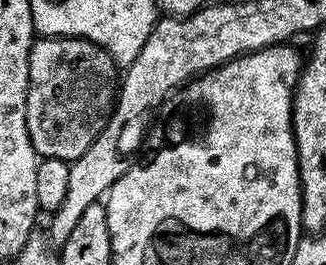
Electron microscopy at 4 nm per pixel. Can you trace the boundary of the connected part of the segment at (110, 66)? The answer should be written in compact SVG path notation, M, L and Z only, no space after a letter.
M43 36L35 39L28 58L28 102L26 103L26 121L28 138L43 160L60 158L72 162L96 142L104 130L110 113L114 110L114 101L118 95L120 68L106 49L93 44L90 40L81 40L75 36Z

